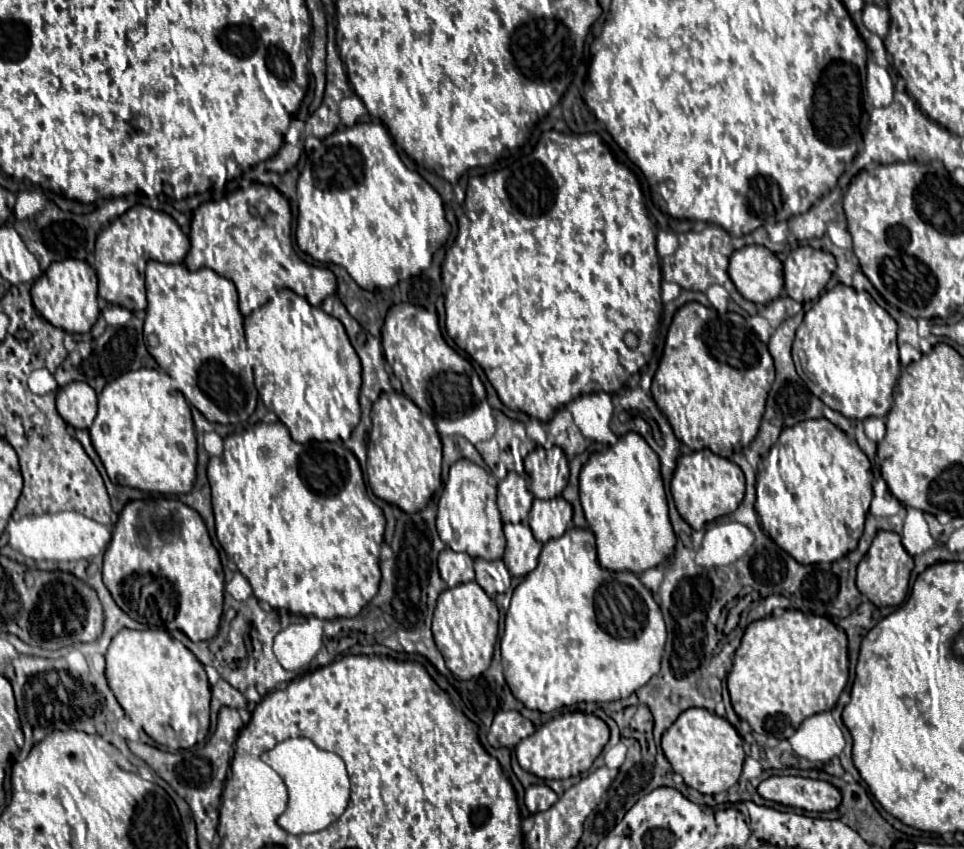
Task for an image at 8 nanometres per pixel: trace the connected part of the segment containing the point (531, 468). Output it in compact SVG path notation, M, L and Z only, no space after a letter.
M557 446L549 450L536 447L524 458L524 468L530 477L530 490L535 498L555 498L568 484L569 462Z

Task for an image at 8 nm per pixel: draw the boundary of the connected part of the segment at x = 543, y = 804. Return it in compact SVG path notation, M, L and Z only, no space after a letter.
M533 784L525 790L525 806L529 812L549 810L557 802L557 794L547 784Z

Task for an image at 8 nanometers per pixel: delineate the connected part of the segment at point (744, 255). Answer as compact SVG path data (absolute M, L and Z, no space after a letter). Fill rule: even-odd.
M745 246L731 254L729 276L735 288L755 304L769 304L783 292L783 264L765 246Z

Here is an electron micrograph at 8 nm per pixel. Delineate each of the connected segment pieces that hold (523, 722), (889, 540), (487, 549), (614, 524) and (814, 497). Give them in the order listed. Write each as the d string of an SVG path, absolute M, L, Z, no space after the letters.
M497 712L493 718L493 724L489 728L487 740L493 748L505 746L505 748L515 748L523 738L531 736L535 732L535 726L531 720L523 718L519 712Z
M879 530L867 556L857 566L857 588L875 606L899 606L909 590L911 568L913 568L913 558L905 552L899 534Z
M457 460L449 470L439 500L437 532L451 550L467 552L471 558L495 560L503 556L505 536L501 514L497 510L497 480L471 460Z
M627 432L607 452L591 454L579 474L579 496L581 496L581 506L585 512L587 524L597 538L597 562L605 570L613 570L613 572L629 570L633 574L641 574L673 556L675 532L669 522L667 496L665 496L663 478L659 472L659 458L651 450L651 446L647 446L641 434Z
M827 418L783 430L758 475L755 510L761 524L797 562L835 562L857 548L873 498L871 464L859 444Z

